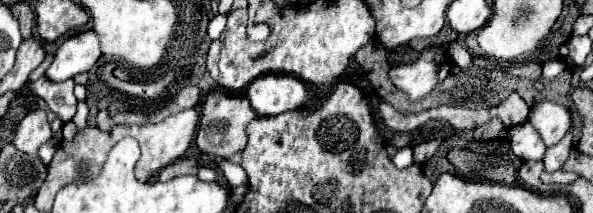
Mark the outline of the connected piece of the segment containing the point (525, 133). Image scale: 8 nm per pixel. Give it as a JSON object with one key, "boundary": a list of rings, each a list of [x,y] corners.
{"boundary":[[[528,122],[510,130],[510,148],[520,160],[542,160],[546,152],[540,134]]]}

